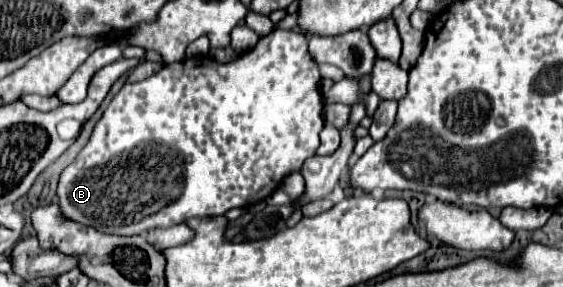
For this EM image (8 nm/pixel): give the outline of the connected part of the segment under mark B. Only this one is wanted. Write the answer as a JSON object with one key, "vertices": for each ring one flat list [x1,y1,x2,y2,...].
{"vertices":[[274,28,268,36,262,36,260,42,240,54,236,60,230,62,218,62,212,56,198,56,198,58,186,58,182,62,166,64,158,74,134,82,134,84,124,84,122,90,112,98,108,104,104,116,100,122,94,126,94,132,88,140,88,144,82,148,82,152,76,156,76,160,64,168,58,180,56,188,56,202,62,210,64,218,70,218,72,222,92,226,96,230,102,230,104,234,118,234,118,236,132,236,132,234,144,234,152,228,168,228,180,222,186,222,190,218,206,218,206,216,220,216,230,208,244,208,248,204,256,204,264,198,268,198,280,184,282,180,298,172,304,164,306,158,316,154,316,148,320,146,318,134,324,128,322,122,322,110,324,110,324,100,320,92,320,70,318,62,310,58,308,52,308,40,294,32,294,30,282,30]]}

